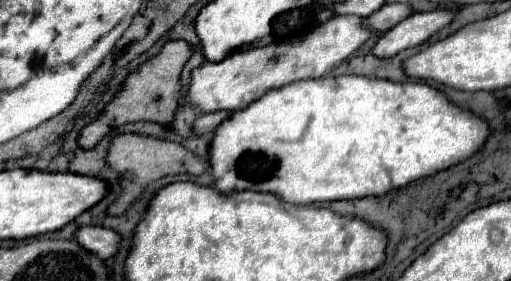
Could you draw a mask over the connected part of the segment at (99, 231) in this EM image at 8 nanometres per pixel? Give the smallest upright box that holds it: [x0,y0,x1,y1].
[75,226,121,258]

